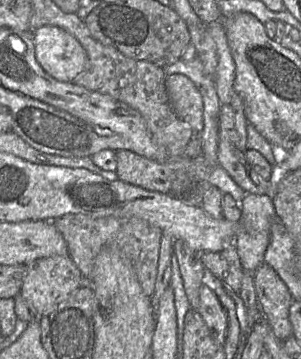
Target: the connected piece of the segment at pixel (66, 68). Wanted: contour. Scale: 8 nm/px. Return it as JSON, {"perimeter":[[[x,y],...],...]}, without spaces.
{"perimeter":[[[44,25],[31,30],[39,65],[58,81],[73,82],[84,71],[87,55],[79,41],[65,30]]]}

